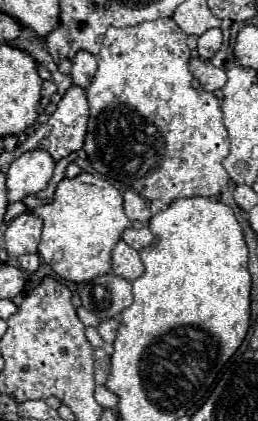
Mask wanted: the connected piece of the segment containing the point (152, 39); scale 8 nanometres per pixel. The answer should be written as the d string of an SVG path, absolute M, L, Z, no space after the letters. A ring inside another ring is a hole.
M159 18L139 26L109 28L97 54L97 72L87 88L89 134L83 150L91 166L105 178L123 182L147 200L171 204L177 198L203 196L217 198L229 182L221 160L229 154L229 136L223 126L221 102L205 90L193 86L189 72L187 34L179 30L173 18Z

